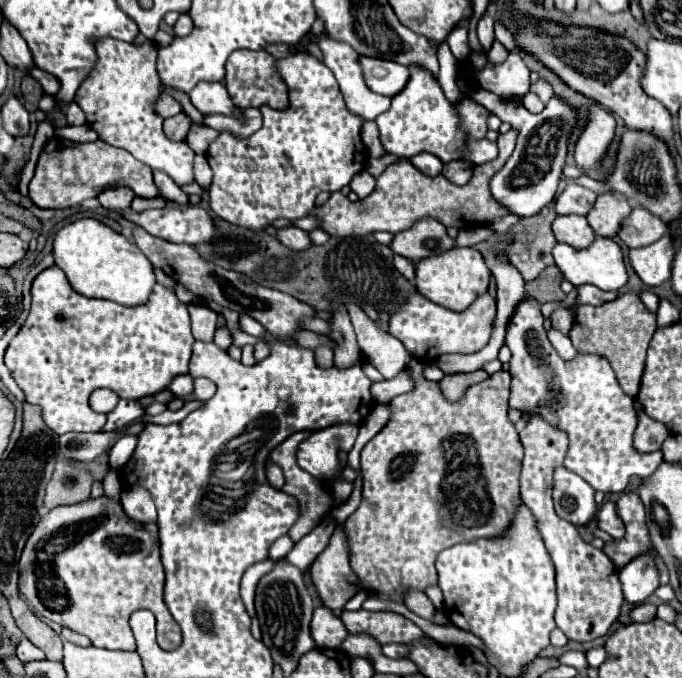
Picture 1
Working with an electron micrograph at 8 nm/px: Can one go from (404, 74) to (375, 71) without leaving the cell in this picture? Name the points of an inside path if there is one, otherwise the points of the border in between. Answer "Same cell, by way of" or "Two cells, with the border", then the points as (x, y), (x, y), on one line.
Same cell, by way of (385, 65)

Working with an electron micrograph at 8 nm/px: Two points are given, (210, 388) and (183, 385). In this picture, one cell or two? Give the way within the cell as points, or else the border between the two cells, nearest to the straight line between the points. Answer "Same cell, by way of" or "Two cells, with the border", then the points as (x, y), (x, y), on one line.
Two cells, with the border (174, 395), (190, 396), (193, 393), (193, 382), (195, 378)

